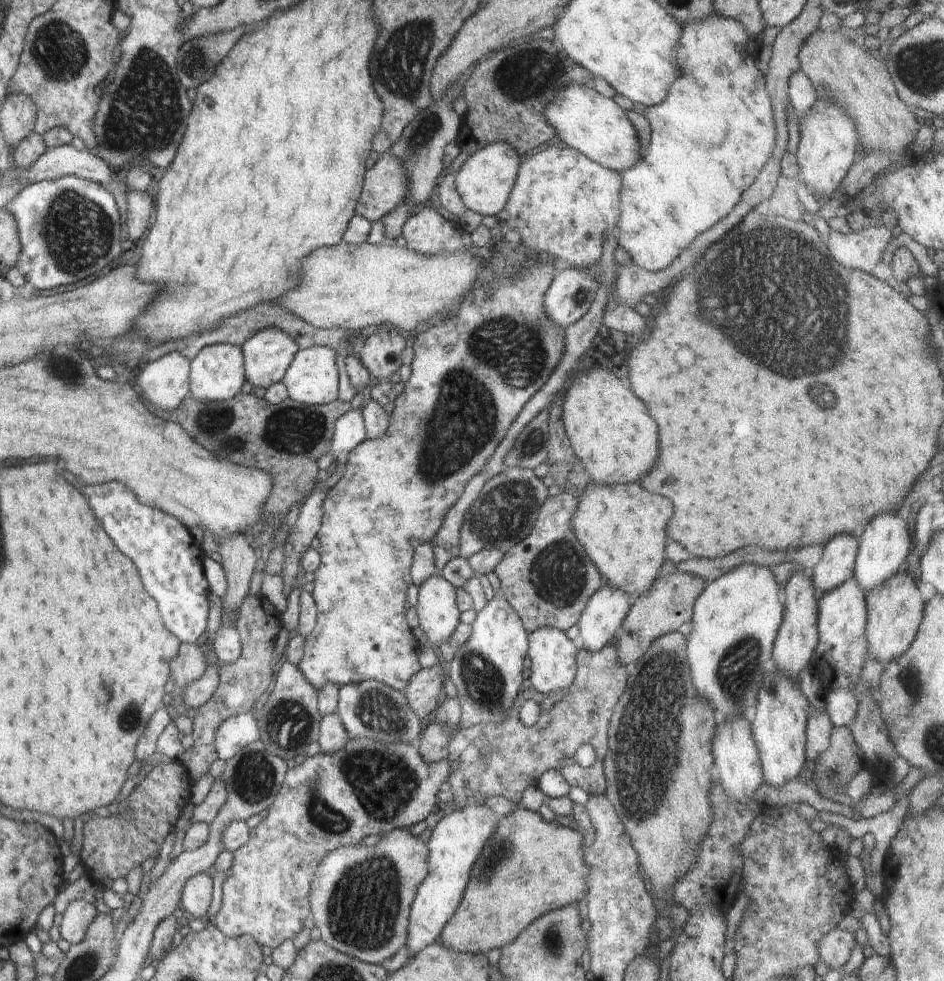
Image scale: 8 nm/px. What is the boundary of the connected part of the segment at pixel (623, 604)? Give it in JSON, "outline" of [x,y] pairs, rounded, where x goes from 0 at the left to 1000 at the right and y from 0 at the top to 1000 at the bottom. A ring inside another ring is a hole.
{"outline":[[[640,597],[632,601],[621,616],[621,620],[614,627],[614,632],[611,634],[614,642],[612,648],[612,656],[625,665],[631,665],[640,661],[642,656],[650,653],[655,641],[659,638],[661,630],[667,622],[671,609],[657,599],[648,599],[648,597]]]}

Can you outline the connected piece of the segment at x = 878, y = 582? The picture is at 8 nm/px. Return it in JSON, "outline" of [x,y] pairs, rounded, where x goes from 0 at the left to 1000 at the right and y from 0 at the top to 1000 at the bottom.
{"outline":[[[934,522],[934,524],[928,524],[917,534],[913,544],[909,547],[909,565],[907,565],[907,577],[905,577],[905,589],[917,606],[932,599],[941,589],[945,589],[947,585],[959,579],[965,550],[962,532],[951,523]]]}

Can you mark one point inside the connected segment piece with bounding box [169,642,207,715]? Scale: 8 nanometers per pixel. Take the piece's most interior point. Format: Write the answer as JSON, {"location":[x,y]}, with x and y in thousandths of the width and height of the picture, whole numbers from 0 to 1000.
{"location":[200,677]}

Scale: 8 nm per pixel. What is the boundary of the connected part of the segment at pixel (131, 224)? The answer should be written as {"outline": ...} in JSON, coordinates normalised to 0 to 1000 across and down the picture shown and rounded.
{"outline":[[[136,193],[133,196],[136,246],[137,248],[145,245],[150,247],[150,243],[155,243],[155,232],[157,232],[157,224],[161,220],[161,206],[163,206],[163,202],[161,202],[159,195],[144,196],[144,194]]]}

